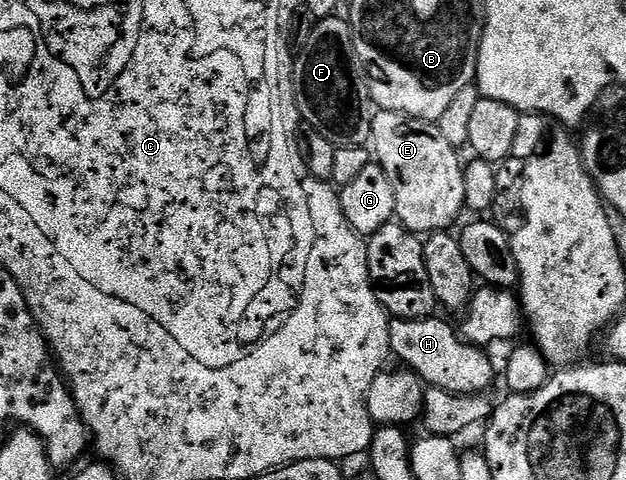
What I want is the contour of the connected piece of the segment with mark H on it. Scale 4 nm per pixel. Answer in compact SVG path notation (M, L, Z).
M439 316L429 318L395 318L391 317L388 328L388 340L390 341L390 353L396 359L399 358L401 365L411 374L418 375L427 387L452 392L453 394L486 394L489 386L494 382L494 362L489 358L487 351L480 346L474 346L459 336Z

